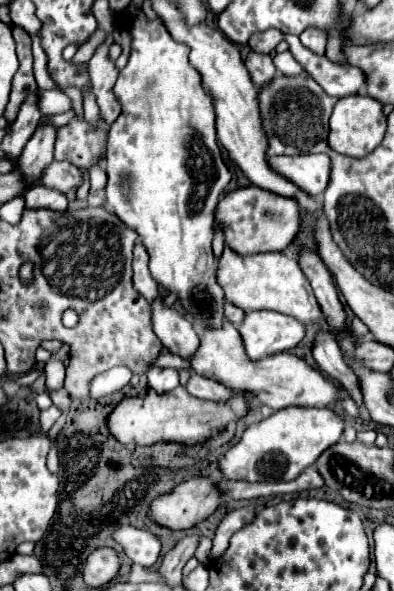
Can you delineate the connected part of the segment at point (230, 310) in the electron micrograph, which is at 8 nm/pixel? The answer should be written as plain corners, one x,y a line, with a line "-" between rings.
224,303
224,313
226,313
226,319
228,319
234,327
238,327
238,325
242,323
244,315
246,315
244,309
240,309
240,307
232,305
232,303

